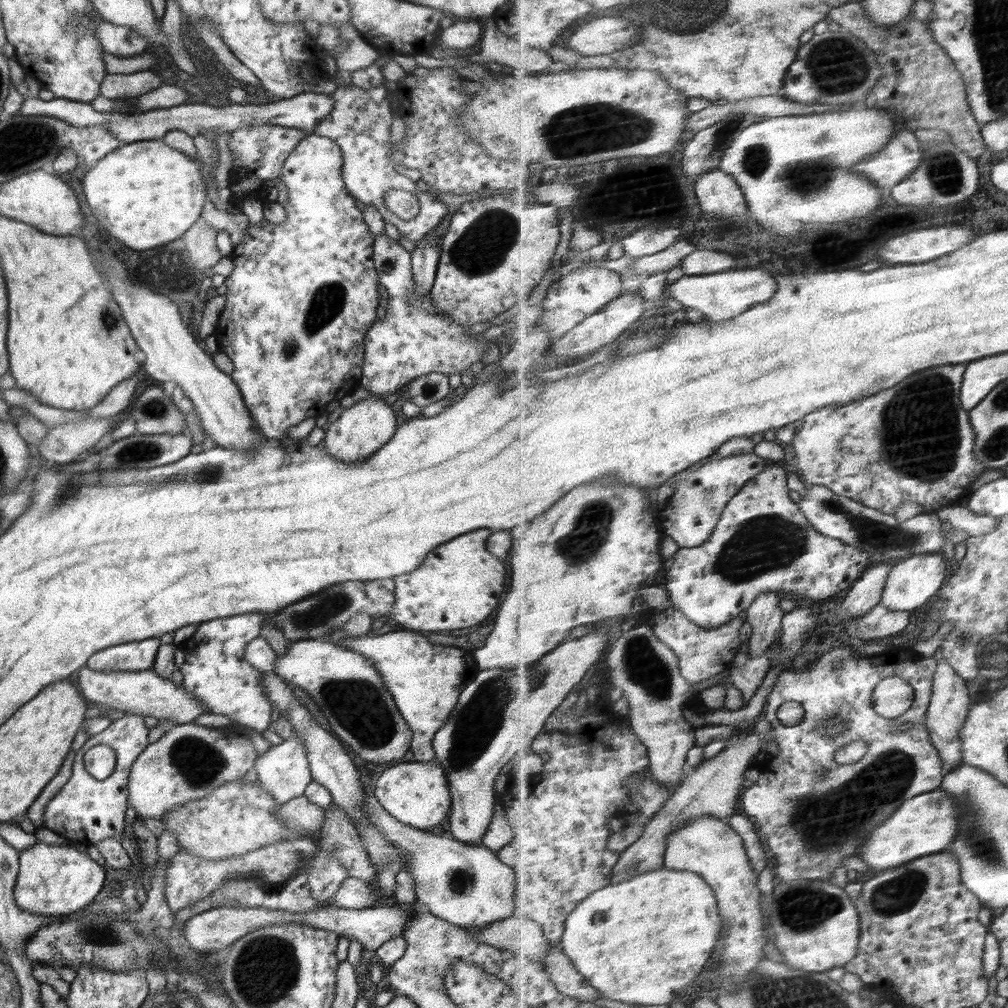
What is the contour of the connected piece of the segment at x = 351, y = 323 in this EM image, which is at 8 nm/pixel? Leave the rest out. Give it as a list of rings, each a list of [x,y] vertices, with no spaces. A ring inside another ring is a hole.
[[[314,132],[309,133],[304,139],[296,144],[296,148],[286,158],[284,169],[280,172],[280,182],[286,185],[288,190],[288,207],[286,208],[286,220],[282,224],[270,224],[266,218],[260,224],[248,224],[244,240],[234,246],[231,258],[234,262],[234,269],[225,280],[227,285],[224,310],[220,313],[218,325],[213,335],[218,342],[219,350],[224,352],[233,363],[233,372],[229,378],[237,385],[242,396],[246,410],[250,412],[255,426],[259,429],[260,435],[267,440],[281,440],[288,436],[288,430],[303,420],[310,418],[314,412],[322,408],[318,402],[340,400],[356,388],[357,381],[362,373],[364,362],[364,338],[366,331],[374,322],[380,322],[376,316],[376,308],[379,306],[378,274],[373,262],[373,237],[364,222],[363,214],[356,206],[356,199],[350,196],[342,180],[343,158],[342,151],[336,141],[320,136]]]

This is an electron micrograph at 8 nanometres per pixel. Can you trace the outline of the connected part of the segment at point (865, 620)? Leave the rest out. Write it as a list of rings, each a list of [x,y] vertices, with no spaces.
[[[880,604],[872,612],[856,618],[852,622],[843,620],[844,630],[852,637],[863,640],[892,637],[892,634],[904,632],[912,624],[914,611],[893,611]]]

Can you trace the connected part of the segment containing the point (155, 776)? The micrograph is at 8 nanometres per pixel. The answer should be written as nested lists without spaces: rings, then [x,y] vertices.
[[[193,722],[172,725],[158,741],[148,743],[132,764],[127,784],[128,806],[134,808],[139,818],[164,820],[166,813],[176,805],[190,799],[202,800],[202,797],[214,791],[218,785],[242,778],[254,766],[258,756],[252,741],[236,732],[220,732]]]

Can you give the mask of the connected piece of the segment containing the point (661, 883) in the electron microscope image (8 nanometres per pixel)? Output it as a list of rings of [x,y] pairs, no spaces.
[[[666,867],[656,872],[646,872],[646,874],[642,876],[636,876],[634,880],[626,880],[624,884],[608,886],[608,888],[604,888],[602,891],[596,891],[592,896],[589,896],[588,899],[581,902],[579,908],[570,916],[565,935],[559,945],[574,961],[578,970],[584,974],[584,976],[587,976],[590,983],[595,988],[601,990],[603,993],[602,998],[610,998],[630,1005],[671,1005],[674,1001],[678,1001],[680,996],[686,995],[689,992],[690,986],[701,976],[704,966],[708,964],[708,960],[714,956],[714,952],[717,950],[722,933],[723,919],[721,918],[719,900],[713,886],[696,872],[672,870]]]

